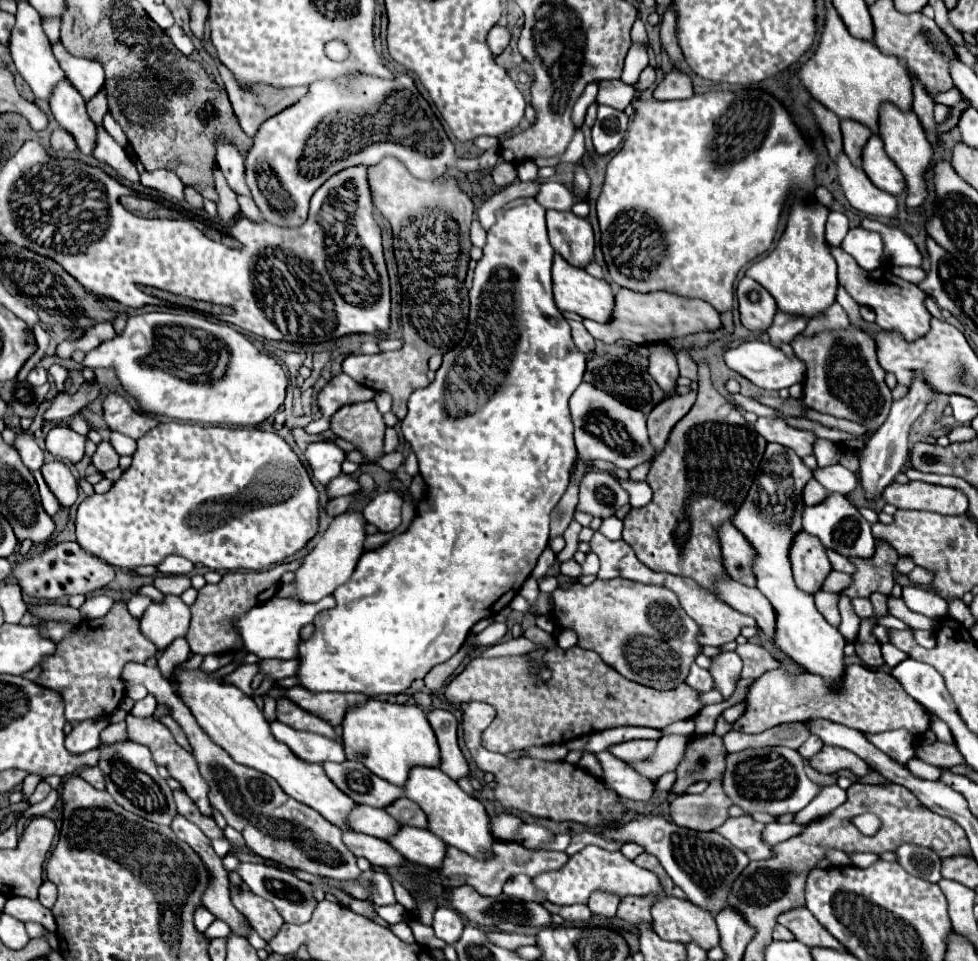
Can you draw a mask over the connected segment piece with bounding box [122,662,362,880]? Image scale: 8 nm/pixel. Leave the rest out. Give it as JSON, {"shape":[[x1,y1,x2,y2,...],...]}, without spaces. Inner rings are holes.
{"shape":[[130,662,122,670,122,680,128,686,132,684,146,686,146,690,156,696,158,704,166,704,170,708,172,718,182,726,182,730,188,736,202,778,210,786,210,802,222,812,226,822,244,836,248,848,254,854,326,878,336,878,336,880,360,878,362,870,356,864,356,856,344,846,342,830,330,824,328,820,322,820,322,816,318,816,318,812,314,812,306,804,288,796,280,788,280,784,270,776,234,762,232,756,224,752,224,748,214,744,210,736,202,732,192,712,174,694,170,682,162,678,158,668,148,668,144,664]]}

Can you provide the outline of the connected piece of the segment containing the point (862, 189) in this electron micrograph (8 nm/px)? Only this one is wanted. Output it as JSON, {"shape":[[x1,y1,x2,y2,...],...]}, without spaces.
{"shape":[[840,154,836,166,842,190,856,210,868,216,886,216,886,218,894,218,898,214,898,200,892,194,878,190,862,170,850,164,846,154]]}

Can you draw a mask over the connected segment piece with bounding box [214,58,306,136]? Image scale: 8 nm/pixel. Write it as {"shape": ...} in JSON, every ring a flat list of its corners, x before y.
{"shape":[[218,58,214,62,222,76,228,98,232,102,234,114,238,116,238,122,248,136,254,136,264,120,282,112,286,106,290,106,292,102,296,102,300,96,306,94,304,86,302,88,276,88,276,86,262,84,256,90,242,88,234,80,234,74,224,64,220,64]]}

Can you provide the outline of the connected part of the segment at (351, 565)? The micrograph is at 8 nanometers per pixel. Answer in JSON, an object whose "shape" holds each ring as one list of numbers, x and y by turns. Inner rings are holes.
{"shape":[[362,512,338,514,330,526,322,532,318,544,306,554,302,568,296,570,296,582,292,586,282,586,278,596,298,596,300,600,318,602,320,598,332,594,340,584,350,580,360,556,364,554,366,540,366,518]]}

